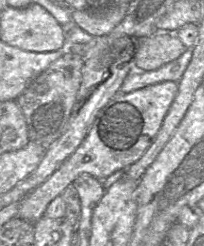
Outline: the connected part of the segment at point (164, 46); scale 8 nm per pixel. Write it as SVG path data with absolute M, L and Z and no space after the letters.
M156 32L138 41L134 68L144 71L156 70L179 58L186 49L175 33Z

